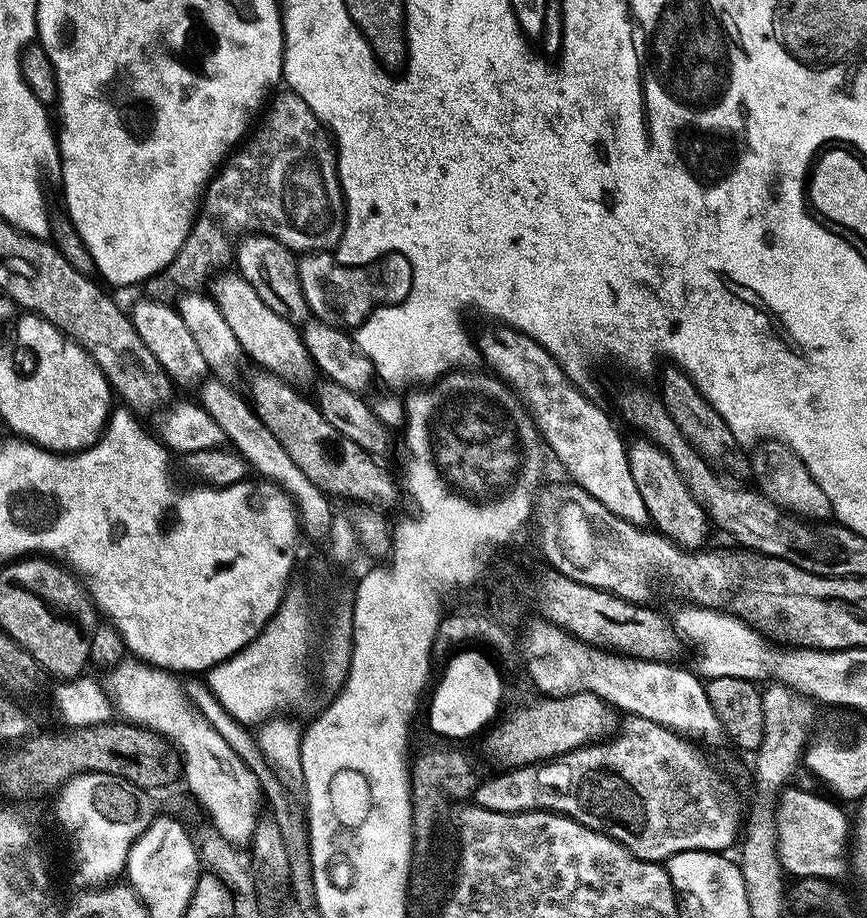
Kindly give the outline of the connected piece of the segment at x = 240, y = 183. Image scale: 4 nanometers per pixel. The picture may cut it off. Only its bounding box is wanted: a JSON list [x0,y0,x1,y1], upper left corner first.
[166,90,346,290]

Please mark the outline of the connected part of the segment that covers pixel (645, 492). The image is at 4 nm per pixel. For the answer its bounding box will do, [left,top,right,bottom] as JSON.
[628,438,710,554]

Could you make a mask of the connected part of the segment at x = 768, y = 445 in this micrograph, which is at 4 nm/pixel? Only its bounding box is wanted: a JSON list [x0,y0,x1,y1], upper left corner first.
[750,442,833,522]

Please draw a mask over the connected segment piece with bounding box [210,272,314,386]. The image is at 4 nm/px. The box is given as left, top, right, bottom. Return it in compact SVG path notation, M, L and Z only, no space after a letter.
M237 273L217 278L211 283L211 295L242 345L245 355L260 365L258 367L273 376L282 377L288 383L301 386L300 384L308 381L312 372L314 374L314 365L297 325L270 309L251 284Z

